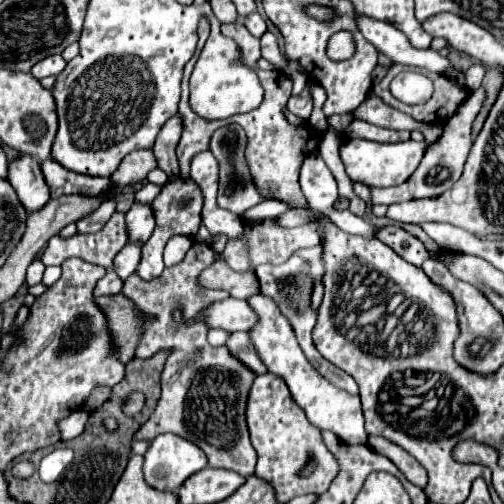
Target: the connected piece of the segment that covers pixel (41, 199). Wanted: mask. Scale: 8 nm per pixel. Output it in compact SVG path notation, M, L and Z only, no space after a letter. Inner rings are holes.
M19 156L9 162L9 176L7 180L15 188L21 204L27 212L39 210L49 200L49 188L43 180L43 172L39 168L39 160L31 156Z

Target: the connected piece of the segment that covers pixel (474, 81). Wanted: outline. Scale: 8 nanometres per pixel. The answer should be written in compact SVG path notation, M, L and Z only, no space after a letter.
M471 66L471 68L469 68L467 72L463 72L463 74L465 74L465 84L467 84L467 88L477 90L481 78L485 76L485 68L483 68L483 66Z

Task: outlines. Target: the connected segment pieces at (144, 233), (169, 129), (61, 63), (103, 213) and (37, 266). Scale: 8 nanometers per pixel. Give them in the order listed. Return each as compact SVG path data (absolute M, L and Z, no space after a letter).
M133 204L127 212L127 232L131 232L129 244L145 244L155 228L155 218L149 204Z
M179 114L173 116L159 132L153 146L153 153L157 166L169 174L169 178L179 178L179 162L177 162L176 148L181 136L181 118Z
M59 54L47 56L45 60L37 62L37 64L31 68L31 74L33 74L37 80L41 80L41 78L45 78L45 76L57 76L57 74L65 68L65 64L67 64L67 62L65 62Z
M105 200L99 204L99 208L95 212L91 212L91 216L77 220L77 230L83 234L99 232L105 226L105 222L111 218L113 212L115 212L115 200Z
M35 258L33 264L27 268L27 284L37 284L37 282L41 282L43 272L45 272L45 266L41 264L41 258Z

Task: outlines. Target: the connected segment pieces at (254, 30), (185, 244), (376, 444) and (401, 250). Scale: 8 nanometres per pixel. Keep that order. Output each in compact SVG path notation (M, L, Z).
M253 12L251 16L247 16L247 20L243 20L243 24L247 26L247 30L249 30L255 38L261 38L261 36L265 34L265 30L267 30L265 20L263 20L257 12Z
M173 236L165 246L165 266L179 264L185 258L191 244L193 244L193 238L187 240L185 236Z
M369 436L369 446L375 452L387 456L405 474L405 478L409 482L413 482L413 484L417 484L421 488L427 486L427 472L425 472L425 468L409 452L405 452L397 444L393 444L393 442L385 440L385 438L379 438L379 436Z
M385 226L379 228L375 232L375 238L379 238L381 242L385 242L389 248L393 248L403 260L407 260L409 264L415 264L417 268L423 266L423 262L431 256L429 250L423 246L423 242L419 238L415 238L413 234L409 234L407 230L399 228L399 226Z

